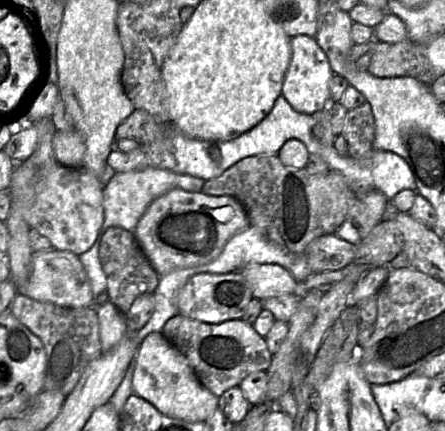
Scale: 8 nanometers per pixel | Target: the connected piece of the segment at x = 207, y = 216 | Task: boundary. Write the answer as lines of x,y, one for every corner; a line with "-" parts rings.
173,189
156,198
140,218
135,237
159,276
215,260
227,242
249,225
243,206
231,196

